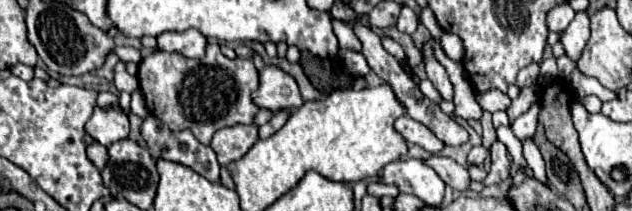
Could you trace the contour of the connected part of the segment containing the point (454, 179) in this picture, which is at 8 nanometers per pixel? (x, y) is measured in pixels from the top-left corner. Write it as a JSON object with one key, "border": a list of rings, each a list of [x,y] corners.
{"border":[[[431,155],[429,159],[425,159],[425,163],[429,167],[435,169],[435,173],[451,187],[465,191],[469,187],[469,173],[467,167],[463,169],[463,165],[459,165],[455,159],[451,157],[443,157],[443,155]]]}

